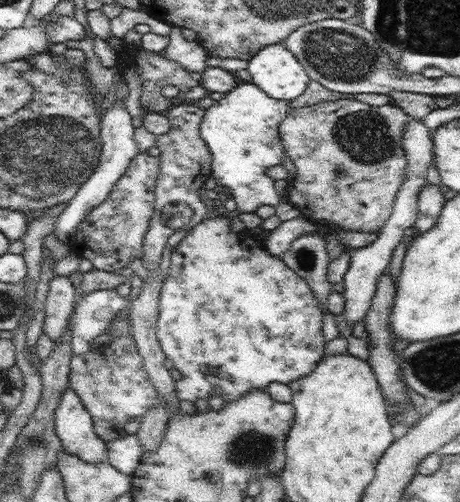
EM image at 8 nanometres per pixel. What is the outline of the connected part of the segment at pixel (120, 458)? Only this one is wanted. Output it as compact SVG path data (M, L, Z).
M126 434L109 441L107 445L108 461L117 470L132 475L142 458L142 448L136 434Z

